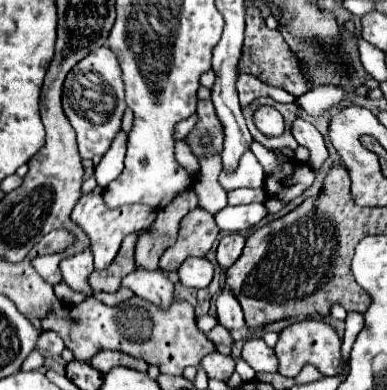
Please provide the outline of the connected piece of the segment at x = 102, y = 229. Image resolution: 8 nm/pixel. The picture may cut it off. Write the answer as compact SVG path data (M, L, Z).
M89 193L89 195L81 195L79 203L75 205L75 209L71 213L71 219L91 239L91 253L95 257L95 269L105 269L115 259L115 255L117 255L119 247L121 247L121 241L127 235L131 235L135 231L141 231L143 227L149 227L149 223L153 223L155 215L157 215L157 209L147 207L147 205L123 205L123 207L117 207L117 209L109 209L103 203L103 197L101 195Z

